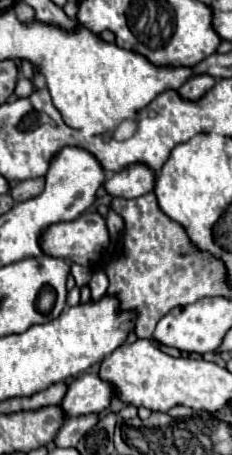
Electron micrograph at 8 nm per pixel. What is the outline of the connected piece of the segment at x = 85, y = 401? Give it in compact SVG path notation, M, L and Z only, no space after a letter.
M94 372L82 374L68 384L68 390L62 398L62 412L66 418L84 416L84 414L100 414L108 408L112 400L112 388L104 384Z

